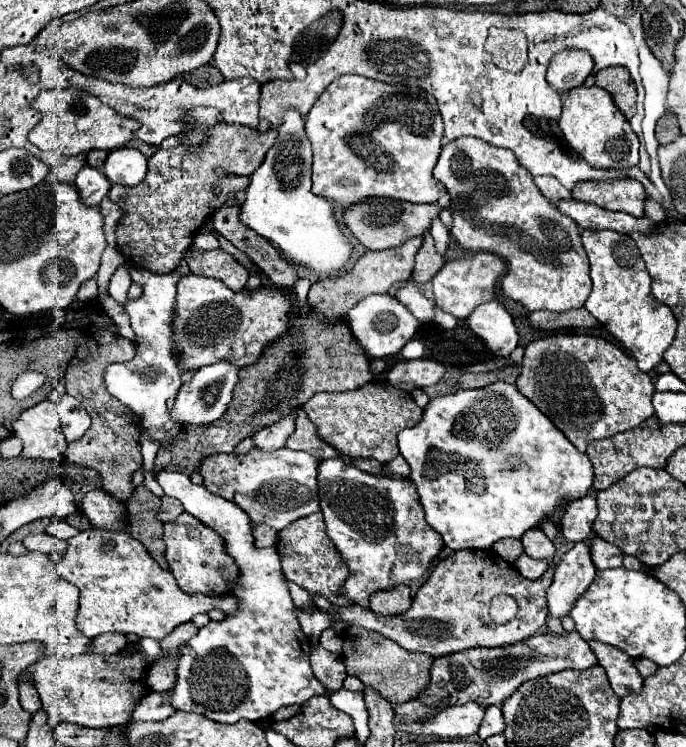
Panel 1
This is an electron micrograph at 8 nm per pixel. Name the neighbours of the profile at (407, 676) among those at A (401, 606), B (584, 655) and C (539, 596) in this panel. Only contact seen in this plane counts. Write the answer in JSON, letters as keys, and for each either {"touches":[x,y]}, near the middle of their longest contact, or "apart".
{"A":"apart","B":{"touches":[429,679]},"C":{"touches":[392,640]}}

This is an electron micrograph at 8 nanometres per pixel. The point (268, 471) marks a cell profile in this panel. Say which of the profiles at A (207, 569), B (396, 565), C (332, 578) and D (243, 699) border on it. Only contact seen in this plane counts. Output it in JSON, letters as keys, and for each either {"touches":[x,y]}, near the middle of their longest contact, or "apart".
{"A":"apart","B":{"touches":[318,487]},"C":{"touches":[298,519]},"D":{"touches":[229,501]}}

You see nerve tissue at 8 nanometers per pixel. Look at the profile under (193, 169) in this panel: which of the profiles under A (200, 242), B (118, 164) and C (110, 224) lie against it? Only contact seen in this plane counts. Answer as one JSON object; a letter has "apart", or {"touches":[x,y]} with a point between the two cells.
{"A":{"touches":[192,240]},"B":{"touches":[136,183]},"C":{"touches":[120,219]}}

